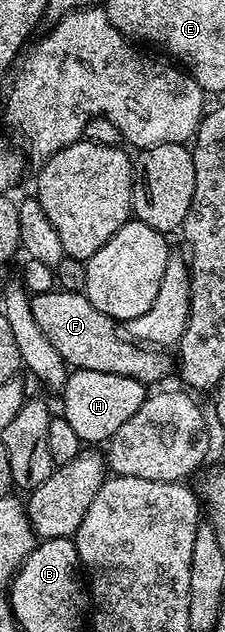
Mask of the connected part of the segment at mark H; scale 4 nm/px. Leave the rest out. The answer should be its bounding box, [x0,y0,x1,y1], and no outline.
[59,368,147,446]

